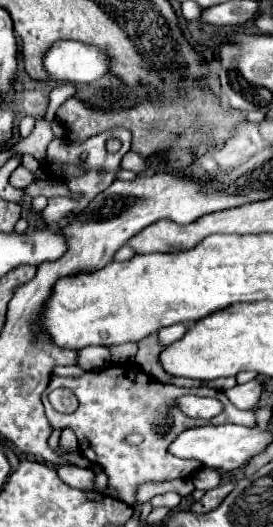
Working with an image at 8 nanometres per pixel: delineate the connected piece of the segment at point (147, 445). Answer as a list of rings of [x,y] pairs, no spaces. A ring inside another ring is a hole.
[[[113,364],[105,370],[83,372],[79,378],[63,378],[53,376],[49,386],[43,392],[45,416],[51,426],[55,428],[71,428],[79,440],[79,450],[89,462],[99,464],[109,474],[109,486],[119,492],[123,502],[135,502],[135,490],[139,484],[149,480],[175,480],[175,478],[191,478],[203,464],[199,460],[183,460],[169,454],[169,444],[185,430],[203,424],[241,424],[241,426],[255,426],[253,412],[239,410],[231,404],[225,392],[215,388],[177,388],[171,384],[161,384],[145,374],[137,364]],[[53,388],[71,388],[79,398],[79,408],[73,414],[59,414],[47,400]],[[183,394],[205,394],[215,396],[225,404],[225,410],[211,418],[211,420],[195,420],[185,416],[179,406],[177,398]],[[127,434],[141,434],[143,442],[139,446],[127,446],[123,438]]]

